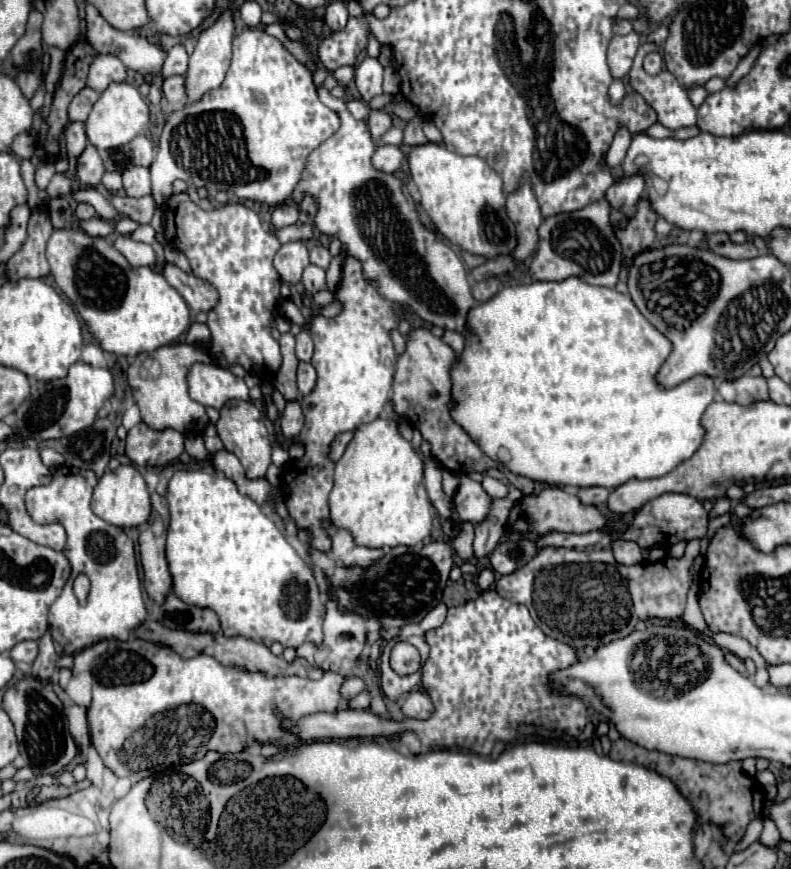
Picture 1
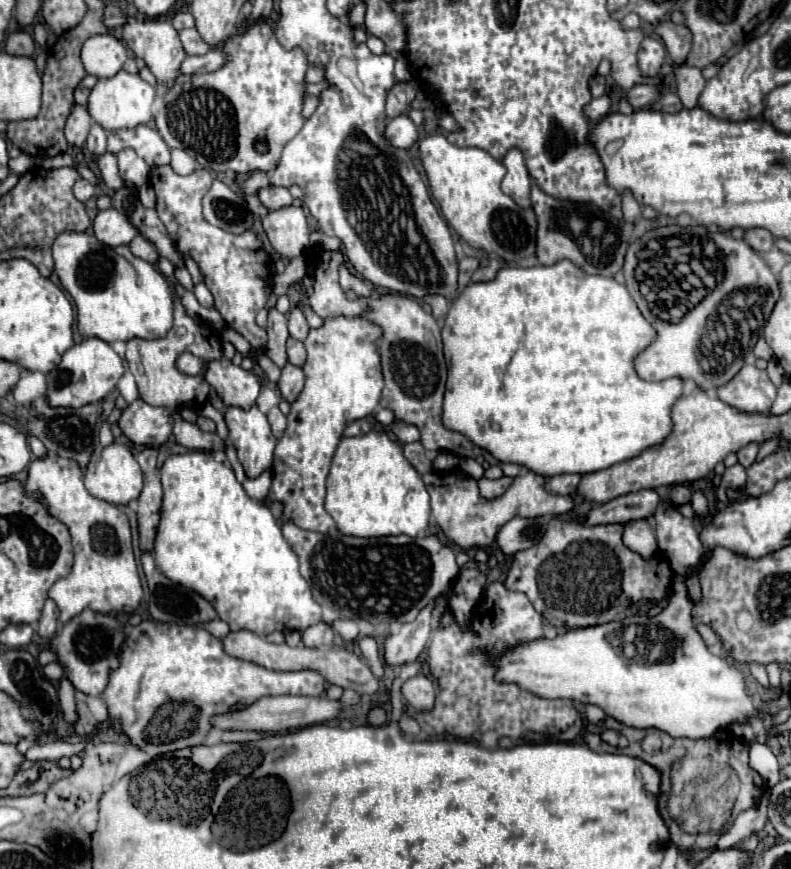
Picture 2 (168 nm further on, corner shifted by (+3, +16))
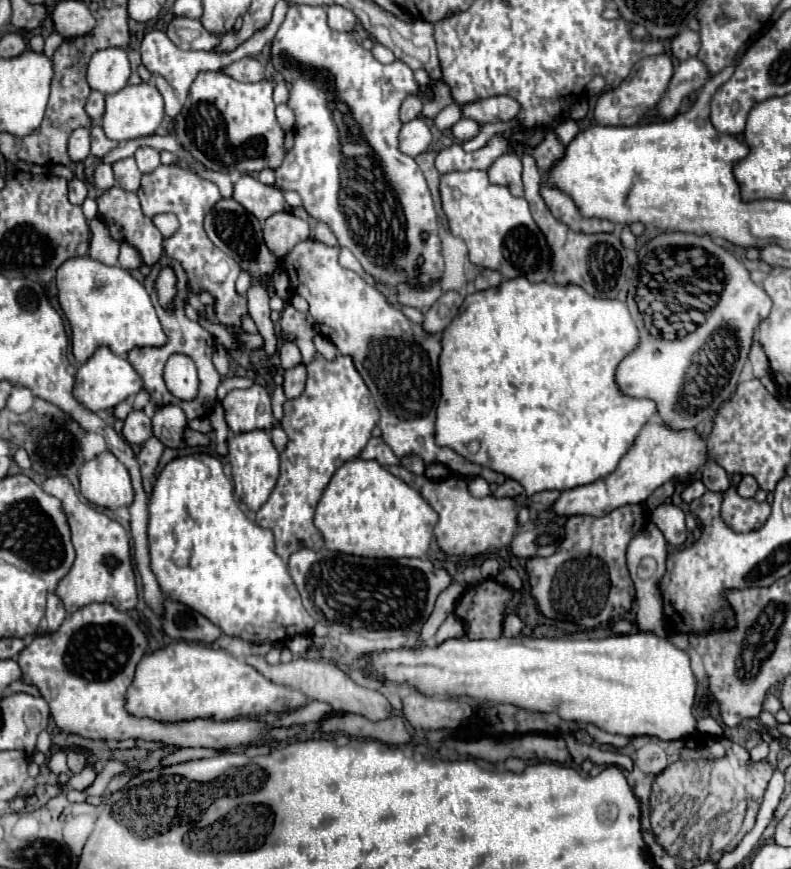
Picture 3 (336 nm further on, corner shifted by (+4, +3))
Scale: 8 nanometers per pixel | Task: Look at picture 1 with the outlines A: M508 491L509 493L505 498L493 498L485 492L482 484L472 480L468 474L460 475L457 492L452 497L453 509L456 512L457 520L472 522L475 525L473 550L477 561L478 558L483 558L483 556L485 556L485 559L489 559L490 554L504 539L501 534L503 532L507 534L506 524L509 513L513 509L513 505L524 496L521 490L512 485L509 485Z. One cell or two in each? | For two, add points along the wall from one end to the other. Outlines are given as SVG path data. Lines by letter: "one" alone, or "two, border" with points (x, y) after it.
A: two, border (494, 498), (490, 502), (488, 512), (484, 518), (475, 525)

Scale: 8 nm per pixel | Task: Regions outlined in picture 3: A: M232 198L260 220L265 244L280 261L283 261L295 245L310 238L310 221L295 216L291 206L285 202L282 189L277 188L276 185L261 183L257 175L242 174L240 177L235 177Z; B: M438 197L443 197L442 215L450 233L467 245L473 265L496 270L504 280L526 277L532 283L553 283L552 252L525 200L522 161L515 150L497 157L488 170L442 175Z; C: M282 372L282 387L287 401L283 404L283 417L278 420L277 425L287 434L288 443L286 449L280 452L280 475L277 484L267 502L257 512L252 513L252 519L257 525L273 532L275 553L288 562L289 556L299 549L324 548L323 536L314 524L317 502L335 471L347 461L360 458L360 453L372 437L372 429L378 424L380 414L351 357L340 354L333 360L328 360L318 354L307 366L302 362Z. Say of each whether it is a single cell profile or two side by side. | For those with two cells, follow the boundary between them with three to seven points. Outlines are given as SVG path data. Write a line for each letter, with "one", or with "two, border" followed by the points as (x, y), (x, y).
A: two, border (291, 212), (287, 210), (275, 212), (261, 223)
B: two, border (487, 170), (487, 177), (493, 184), (503, 185), (514, 196), (524, 196)
C: two, border (306, 366), (307, 378), (303, 390), (297, 396), (287, 399)

